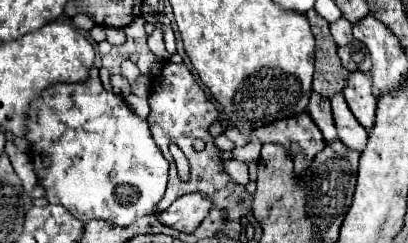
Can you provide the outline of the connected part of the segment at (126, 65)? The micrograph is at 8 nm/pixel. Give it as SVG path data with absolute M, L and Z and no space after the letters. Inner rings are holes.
M124 60L124 62L122 62L122 66L120 66L120 74L128 80L128 84L134 84L136 78L140 76L138 66L136 66L134 62L130 62L130 60Z

